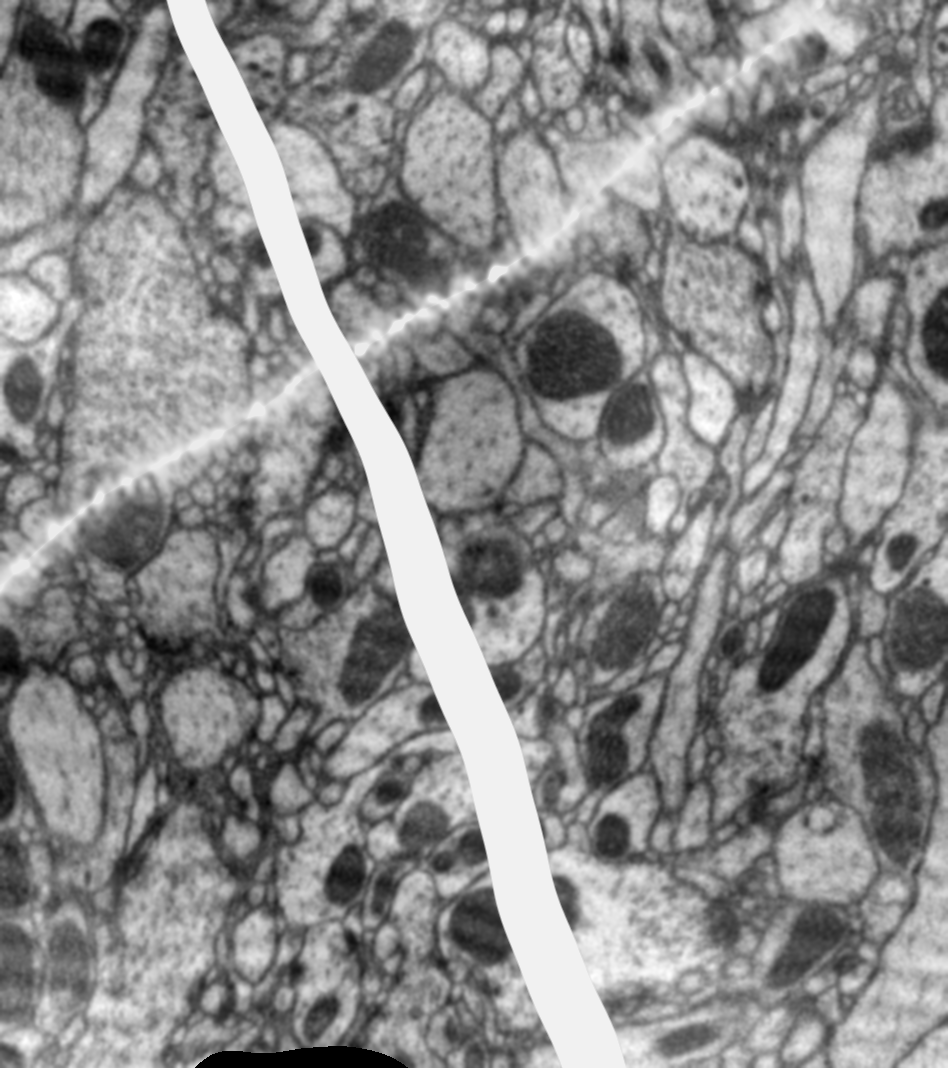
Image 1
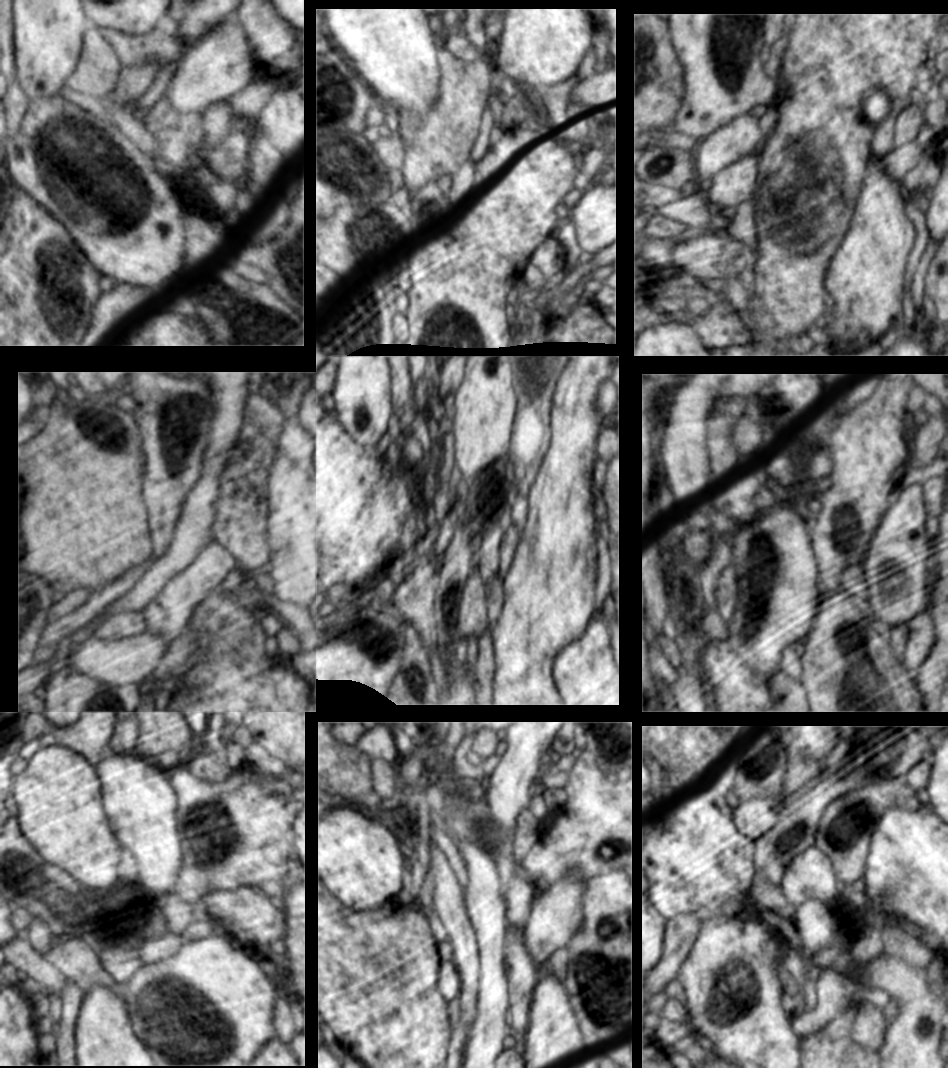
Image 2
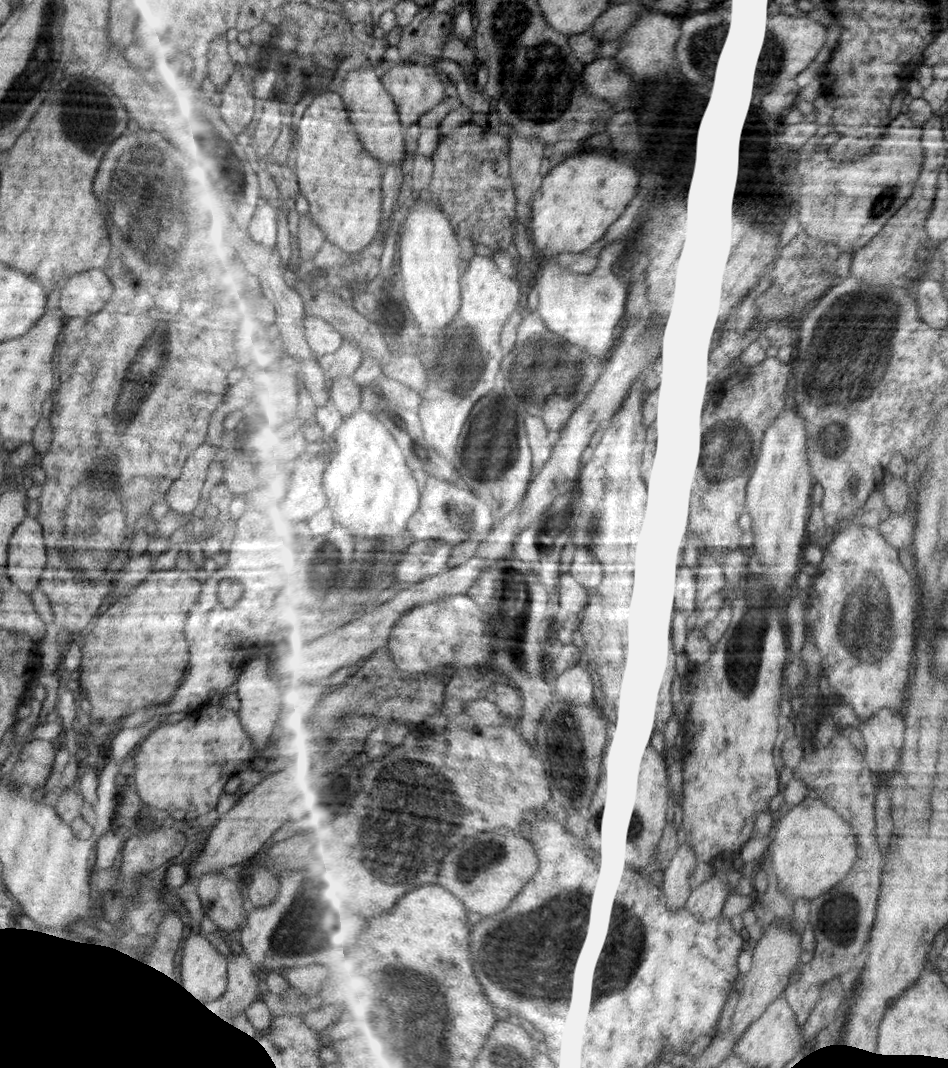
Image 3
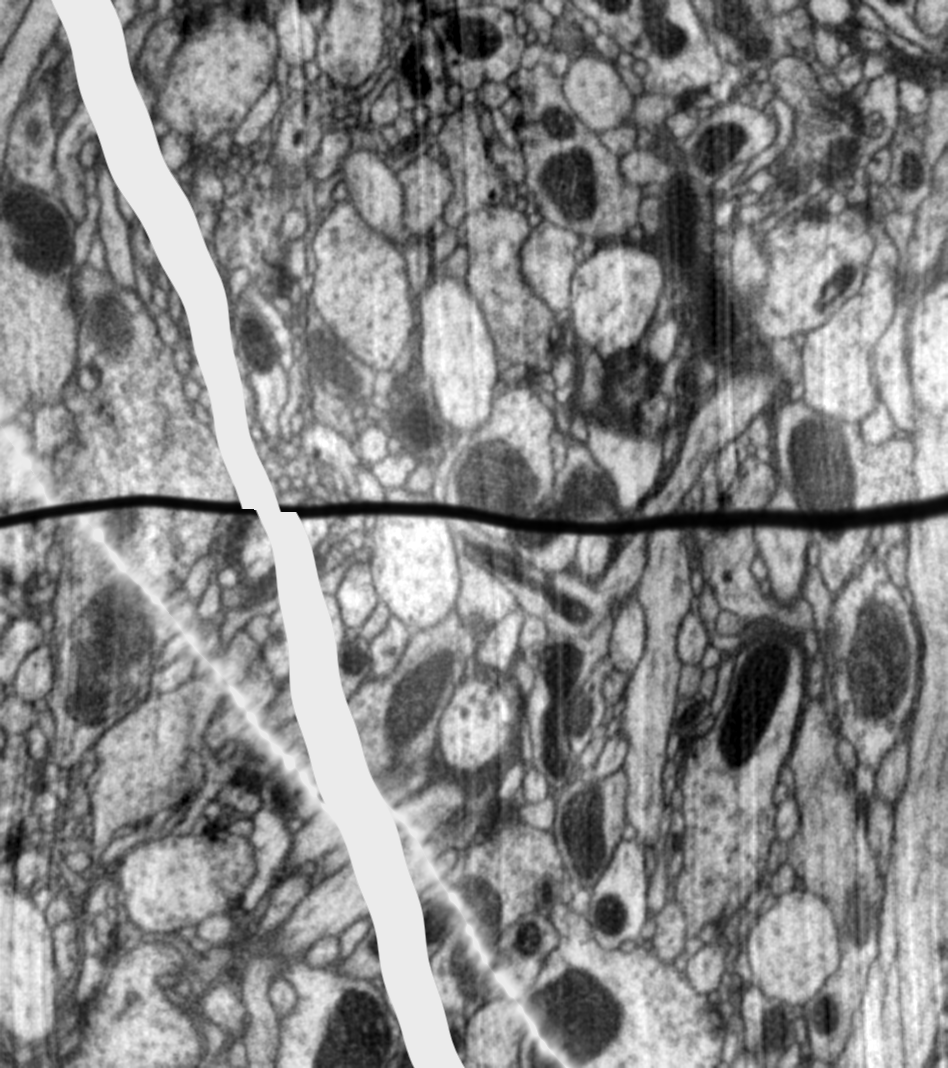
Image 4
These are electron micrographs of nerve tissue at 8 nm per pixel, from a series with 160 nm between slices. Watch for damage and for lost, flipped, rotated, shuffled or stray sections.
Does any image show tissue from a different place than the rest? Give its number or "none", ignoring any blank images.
none

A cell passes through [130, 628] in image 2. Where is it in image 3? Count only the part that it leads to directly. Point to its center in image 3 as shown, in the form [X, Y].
[89, 293]

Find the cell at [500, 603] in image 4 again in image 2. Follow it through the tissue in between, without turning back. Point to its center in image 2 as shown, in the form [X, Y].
[99, 71]

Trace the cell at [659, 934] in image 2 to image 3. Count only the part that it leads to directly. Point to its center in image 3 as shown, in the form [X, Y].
[204, 975]

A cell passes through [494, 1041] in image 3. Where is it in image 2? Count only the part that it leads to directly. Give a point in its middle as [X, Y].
[870, 1029]

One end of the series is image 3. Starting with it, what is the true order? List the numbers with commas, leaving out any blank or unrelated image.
3, 4, 1, 2

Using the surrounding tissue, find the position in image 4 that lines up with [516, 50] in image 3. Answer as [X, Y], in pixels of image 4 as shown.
[543, 152]

